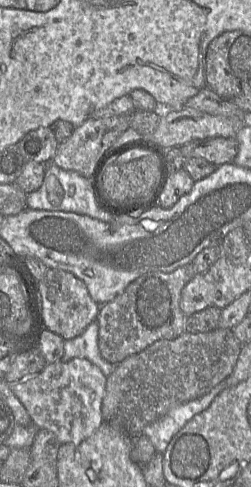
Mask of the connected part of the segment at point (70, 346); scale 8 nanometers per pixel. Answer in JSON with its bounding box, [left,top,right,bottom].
[61,320,116,377]

